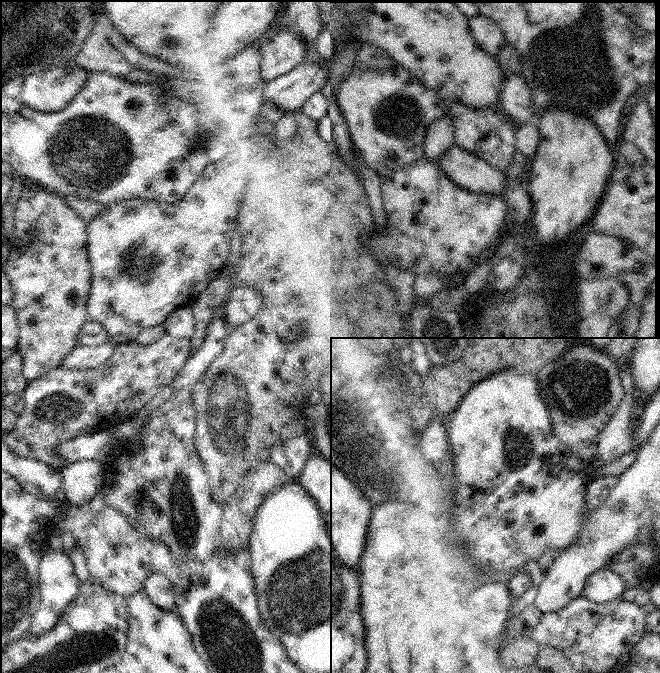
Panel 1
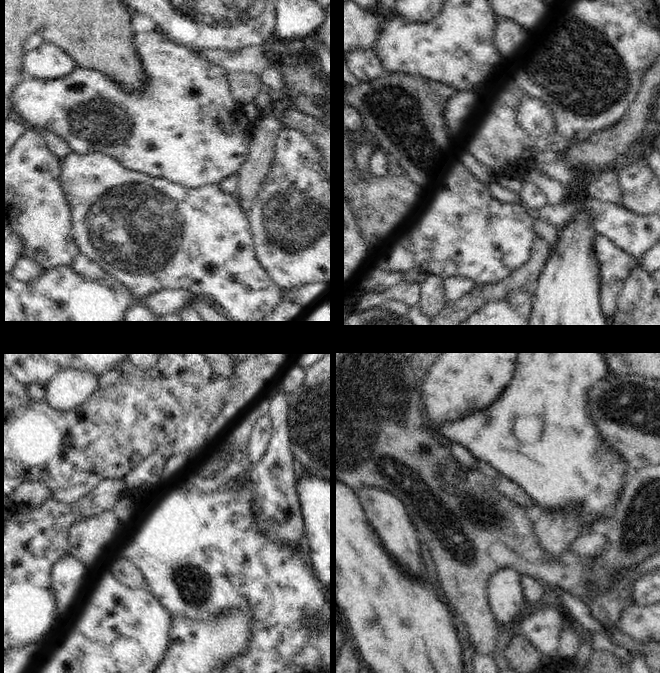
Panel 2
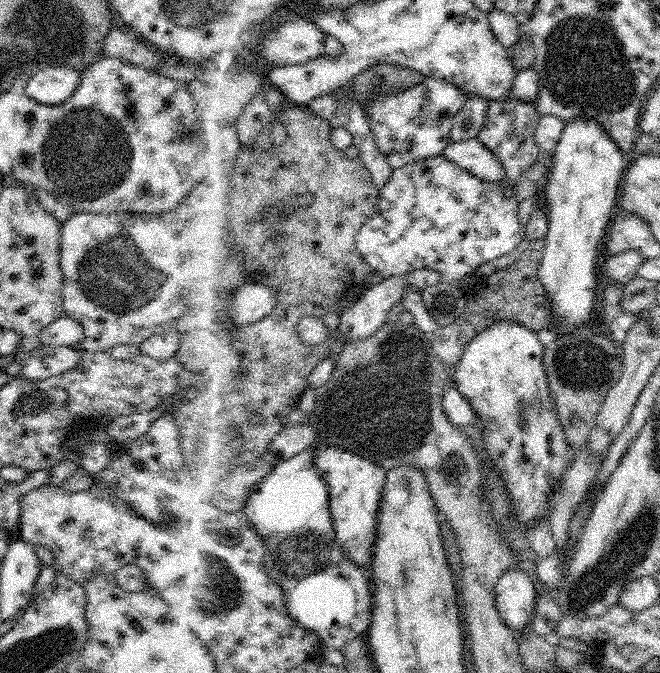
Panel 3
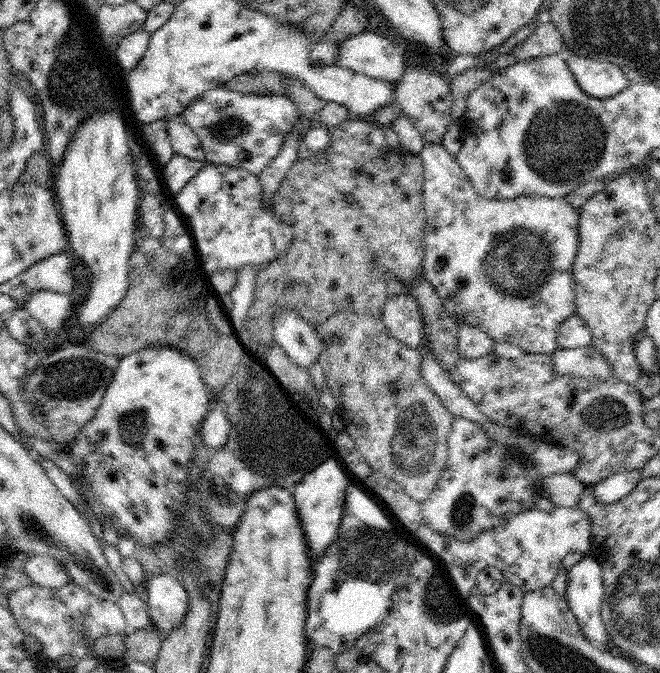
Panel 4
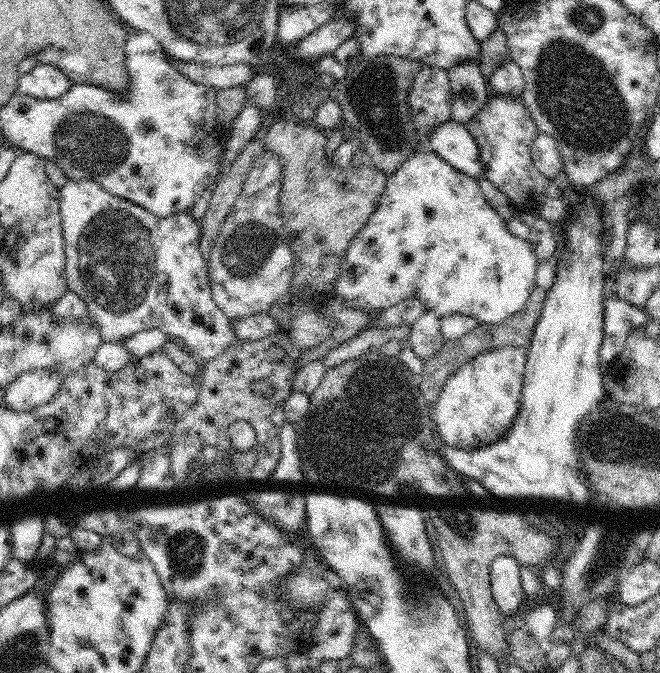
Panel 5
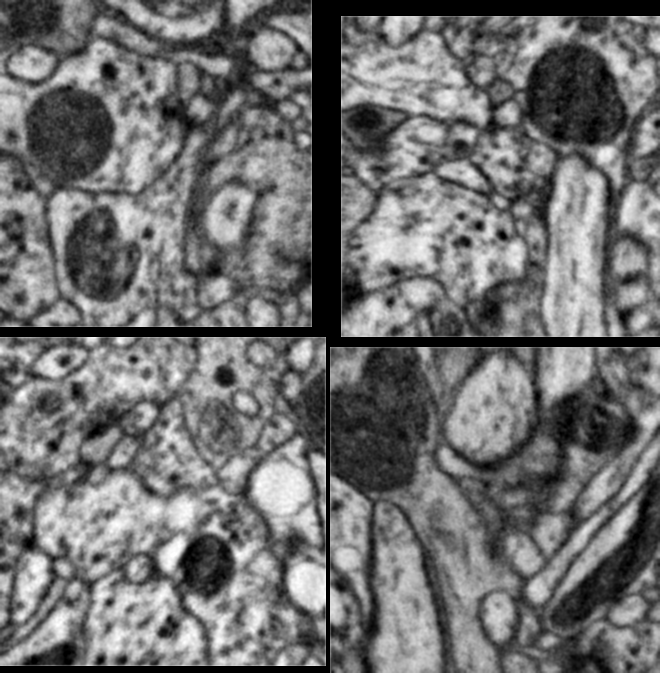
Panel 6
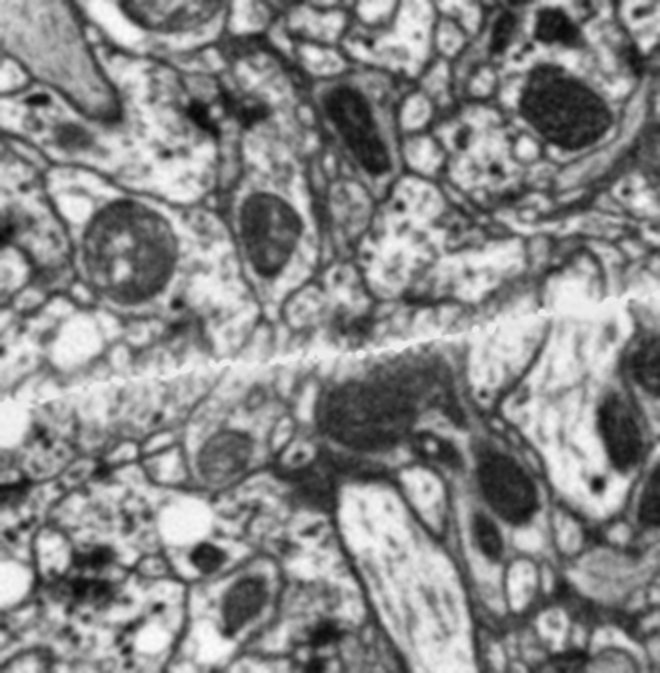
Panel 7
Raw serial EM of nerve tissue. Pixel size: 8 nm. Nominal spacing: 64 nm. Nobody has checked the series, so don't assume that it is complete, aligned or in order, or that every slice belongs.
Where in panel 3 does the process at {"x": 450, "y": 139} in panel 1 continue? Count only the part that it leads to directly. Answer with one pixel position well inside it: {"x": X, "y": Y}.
{"x": 467, "y": 125}

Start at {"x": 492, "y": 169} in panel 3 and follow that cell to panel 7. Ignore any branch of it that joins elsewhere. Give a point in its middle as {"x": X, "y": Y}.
{"x": 423, "y": 155}

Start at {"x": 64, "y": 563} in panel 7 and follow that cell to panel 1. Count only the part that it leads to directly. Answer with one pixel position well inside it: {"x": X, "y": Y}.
{"x": 58, "y": 581}

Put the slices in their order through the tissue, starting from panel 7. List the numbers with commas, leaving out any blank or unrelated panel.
7, 2, 5, 6, 3, 4, 1

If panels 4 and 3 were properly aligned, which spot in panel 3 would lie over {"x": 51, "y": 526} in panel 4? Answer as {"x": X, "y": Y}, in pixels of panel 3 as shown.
{"x": 617, "y": 543}

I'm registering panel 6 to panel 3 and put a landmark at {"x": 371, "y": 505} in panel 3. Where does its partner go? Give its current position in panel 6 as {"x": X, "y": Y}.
{"x": 359, "y": 527}

